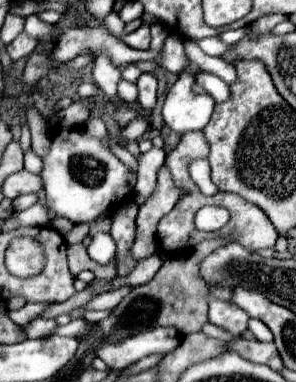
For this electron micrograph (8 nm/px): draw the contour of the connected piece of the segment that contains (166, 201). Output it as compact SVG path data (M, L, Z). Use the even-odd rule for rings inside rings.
M163 166L159 172L159 184L155 194L139 208L137 214L137 234L131 246L131 254L135 260L143 260L157 250L157 224L167 212L171 212L179 196L181 190L175 188L169 170Z

